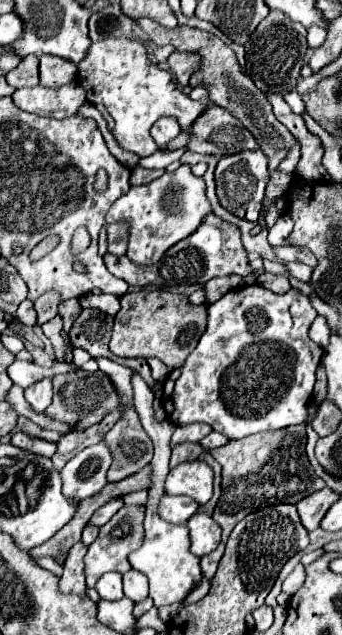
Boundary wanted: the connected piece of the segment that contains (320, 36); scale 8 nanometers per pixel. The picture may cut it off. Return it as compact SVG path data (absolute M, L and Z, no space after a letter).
M312 27L308 29L308 45L312 49L318 49L326 41L326 31L322 27Z

